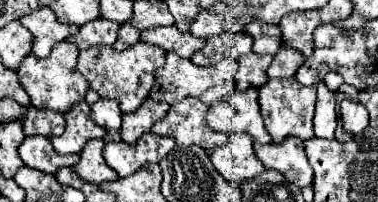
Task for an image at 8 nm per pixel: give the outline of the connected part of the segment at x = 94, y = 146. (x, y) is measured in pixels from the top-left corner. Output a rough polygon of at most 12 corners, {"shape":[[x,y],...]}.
{"shape":[[88,140],[74,172],[86,182],[116,180],[102,156],[104,140]]}

